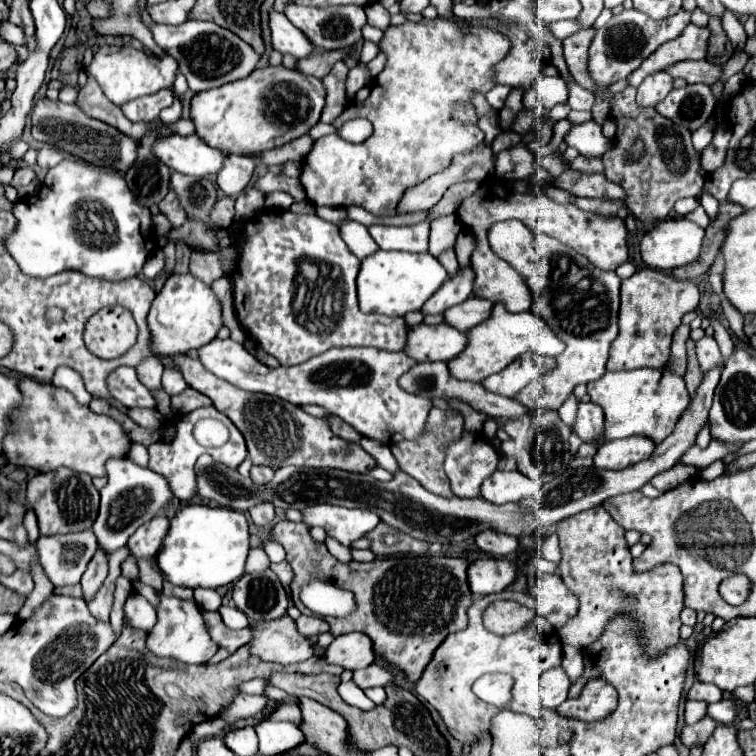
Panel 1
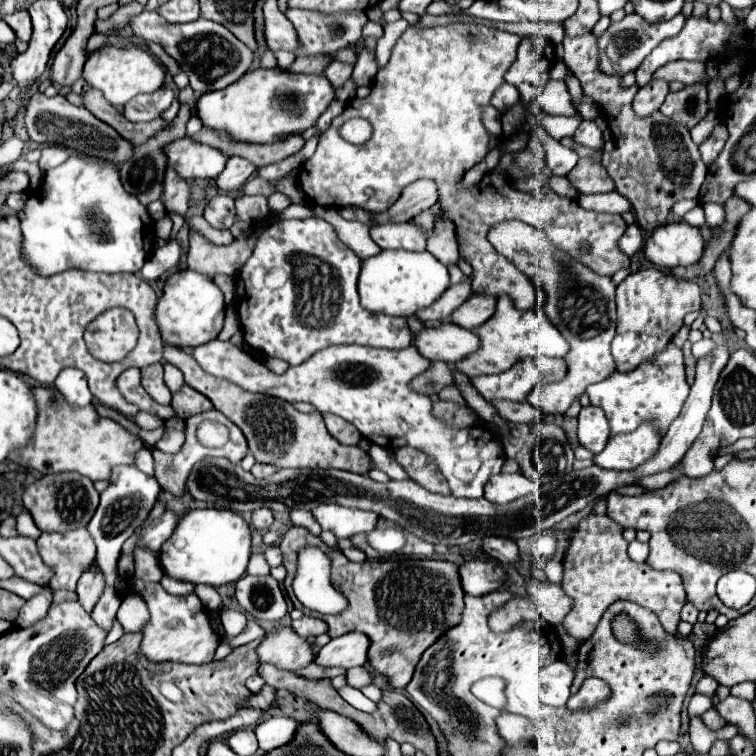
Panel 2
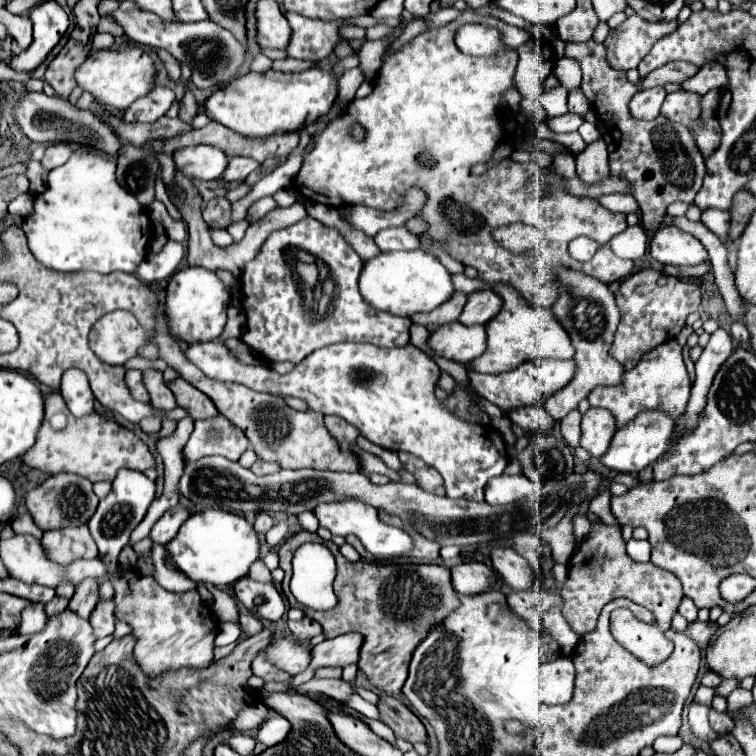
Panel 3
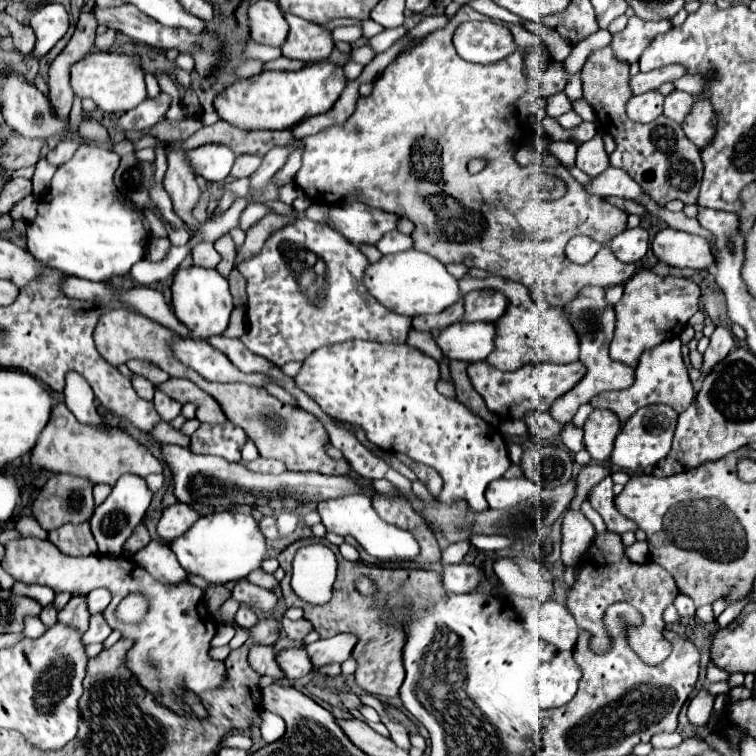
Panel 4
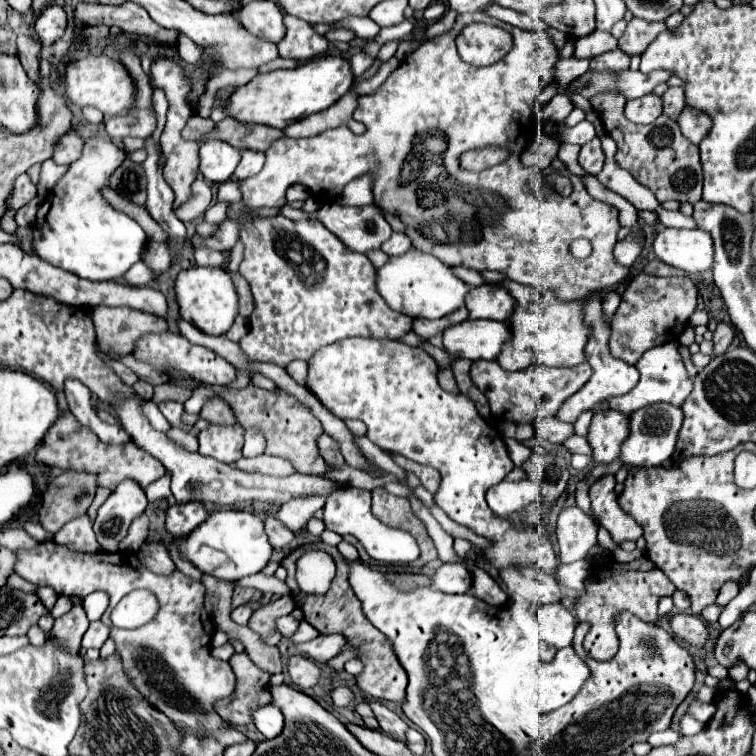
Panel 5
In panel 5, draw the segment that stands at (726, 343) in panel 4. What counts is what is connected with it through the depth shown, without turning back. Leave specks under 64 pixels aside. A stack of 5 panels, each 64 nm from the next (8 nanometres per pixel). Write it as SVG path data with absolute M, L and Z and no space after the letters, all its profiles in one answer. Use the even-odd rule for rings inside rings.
M718 322L714 330L714 354L722 354L736 334L736 326L732 322Z

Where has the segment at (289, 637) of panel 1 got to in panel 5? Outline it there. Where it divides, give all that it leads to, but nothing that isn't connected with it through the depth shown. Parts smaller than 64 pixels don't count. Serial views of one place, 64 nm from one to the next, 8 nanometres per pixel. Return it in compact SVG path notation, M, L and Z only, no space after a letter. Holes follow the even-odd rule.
M292 656L288 660L288 674L290 680L300 688L300 690L312 690L320 684L322 680L322 670L316 662L304 656Z

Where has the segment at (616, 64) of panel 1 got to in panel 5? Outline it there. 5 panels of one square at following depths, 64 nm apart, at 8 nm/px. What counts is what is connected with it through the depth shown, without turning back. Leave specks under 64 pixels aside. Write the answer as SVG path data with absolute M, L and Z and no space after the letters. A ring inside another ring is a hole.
M632 18L626 26L624 36L618 40L620 50L624 50L630 56L642 54L650 46L650 42L664 30L666 30L664 22L648 22L648 20Z

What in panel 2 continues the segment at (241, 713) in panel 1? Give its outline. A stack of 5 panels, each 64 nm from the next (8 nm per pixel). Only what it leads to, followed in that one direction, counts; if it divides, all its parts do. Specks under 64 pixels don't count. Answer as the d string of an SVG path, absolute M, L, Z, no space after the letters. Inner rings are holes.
M264 684L258 694L250 696L250 700L246 702L246 706L248 708L262 708L262 710L266 710L266 708L270 708L274 704L274 700L276 700L276 688Z

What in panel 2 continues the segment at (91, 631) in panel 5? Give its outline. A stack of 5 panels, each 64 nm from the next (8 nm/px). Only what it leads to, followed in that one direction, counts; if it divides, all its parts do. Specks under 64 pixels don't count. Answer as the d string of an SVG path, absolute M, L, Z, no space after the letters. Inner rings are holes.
M106 588L104 594L100 596L98 604L96 604L94 610L92 610L92 620L94 620L100 628L104 628L106 632L110 632L120 602L122 602L122 598L118 596L118 592L116 592L114 588Z

